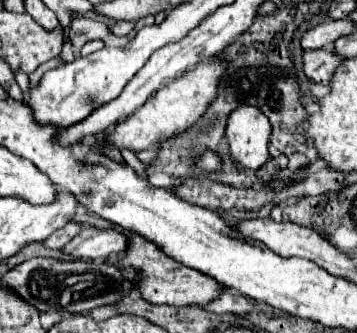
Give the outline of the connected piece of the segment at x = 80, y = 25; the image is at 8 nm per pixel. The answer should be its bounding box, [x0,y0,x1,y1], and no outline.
[70,18,124,50]

